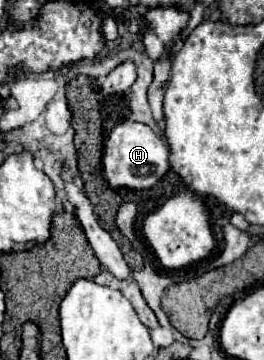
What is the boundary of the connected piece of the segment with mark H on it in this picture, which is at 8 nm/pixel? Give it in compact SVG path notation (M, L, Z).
M126 119L110 131L106 147L104 147L102 165L104 165L104 175L110 187L150 189L168 171L168 145L162 139L162 135L154 133L146 123Z

